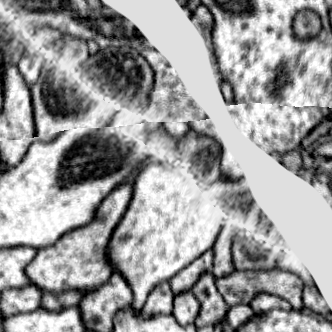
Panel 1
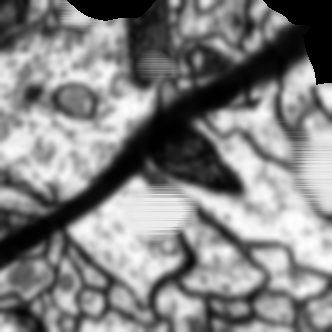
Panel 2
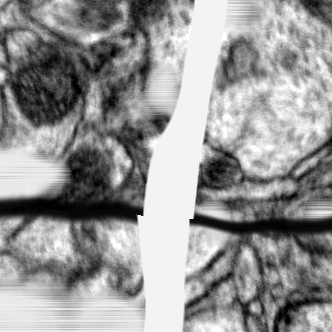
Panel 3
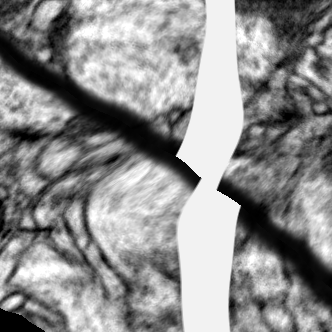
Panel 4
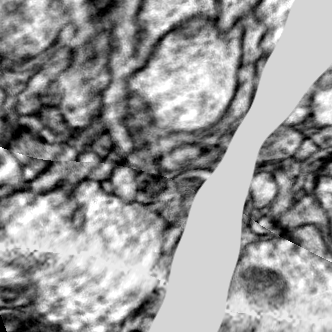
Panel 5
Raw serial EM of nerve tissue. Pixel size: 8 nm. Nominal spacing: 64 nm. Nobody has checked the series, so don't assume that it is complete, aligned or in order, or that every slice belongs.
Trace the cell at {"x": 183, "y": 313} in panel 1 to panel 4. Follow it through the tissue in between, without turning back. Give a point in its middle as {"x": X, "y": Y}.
{"x": 61, "y": 240}

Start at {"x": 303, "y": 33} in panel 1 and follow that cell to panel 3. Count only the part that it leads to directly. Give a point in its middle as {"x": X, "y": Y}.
{"x": 237, "y": 63}

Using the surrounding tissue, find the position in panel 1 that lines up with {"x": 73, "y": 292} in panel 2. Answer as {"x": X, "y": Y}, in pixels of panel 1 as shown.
{"x": 197, "y": 303}

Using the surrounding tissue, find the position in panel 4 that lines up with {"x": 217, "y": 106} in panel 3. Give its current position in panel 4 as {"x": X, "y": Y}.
{"x": 178, "y": 78}

